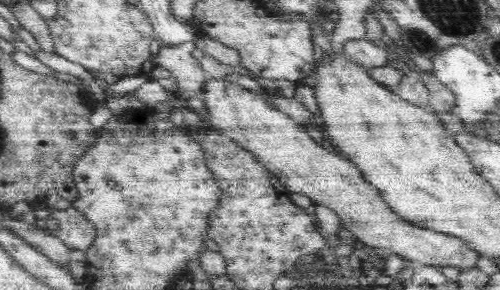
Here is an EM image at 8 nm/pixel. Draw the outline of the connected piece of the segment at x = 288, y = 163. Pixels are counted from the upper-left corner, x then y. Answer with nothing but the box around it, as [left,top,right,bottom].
[200,78,480,270]

